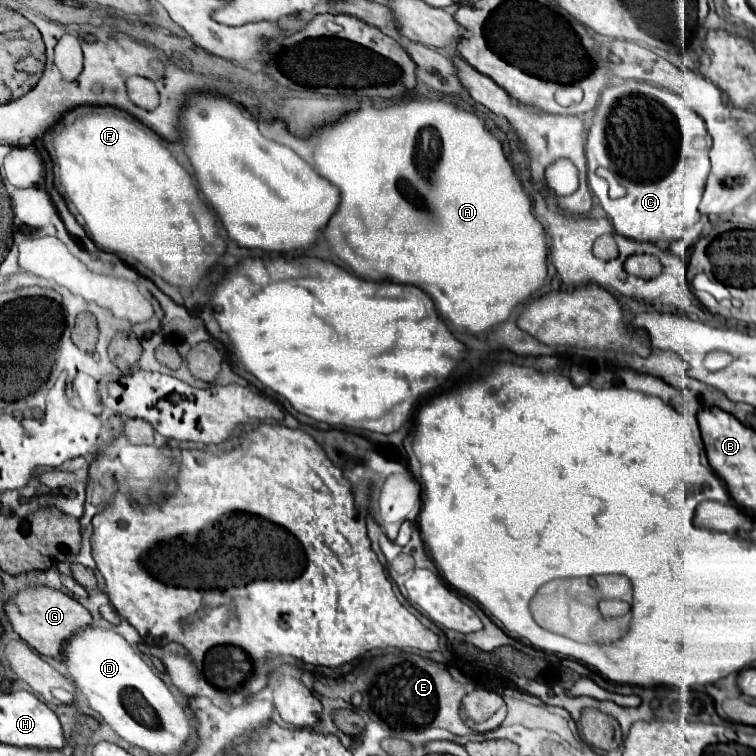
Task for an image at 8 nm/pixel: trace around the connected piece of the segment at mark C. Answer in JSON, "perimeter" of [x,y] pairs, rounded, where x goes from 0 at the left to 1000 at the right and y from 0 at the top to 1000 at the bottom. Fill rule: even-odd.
{"perimeter":[[[828,106],[825,111],[802,116],[788,140],[775,185],[778,246],[820,312],[844,320],[886,323],[902,317],[905,304],[926,291],[923,270],[939,228],[939,193],[942,183],[931,169],[931,159],[926,159],[899,127],[854,108]],[[791,220],[799,220],[817,233],[820,243],[831,251],[828,259],[815,265],[804,262],[802,238],[786,230]]]}

